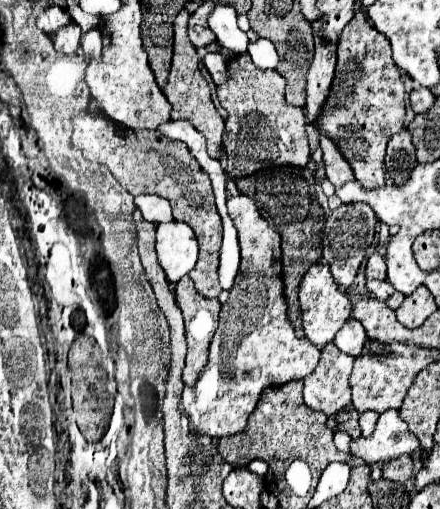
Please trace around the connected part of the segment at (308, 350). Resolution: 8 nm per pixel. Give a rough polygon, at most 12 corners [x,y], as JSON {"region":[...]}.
{"region":[[228,198],[240,274],[182,406],[240,434],[320,360],[288,318],[278,232]]}

